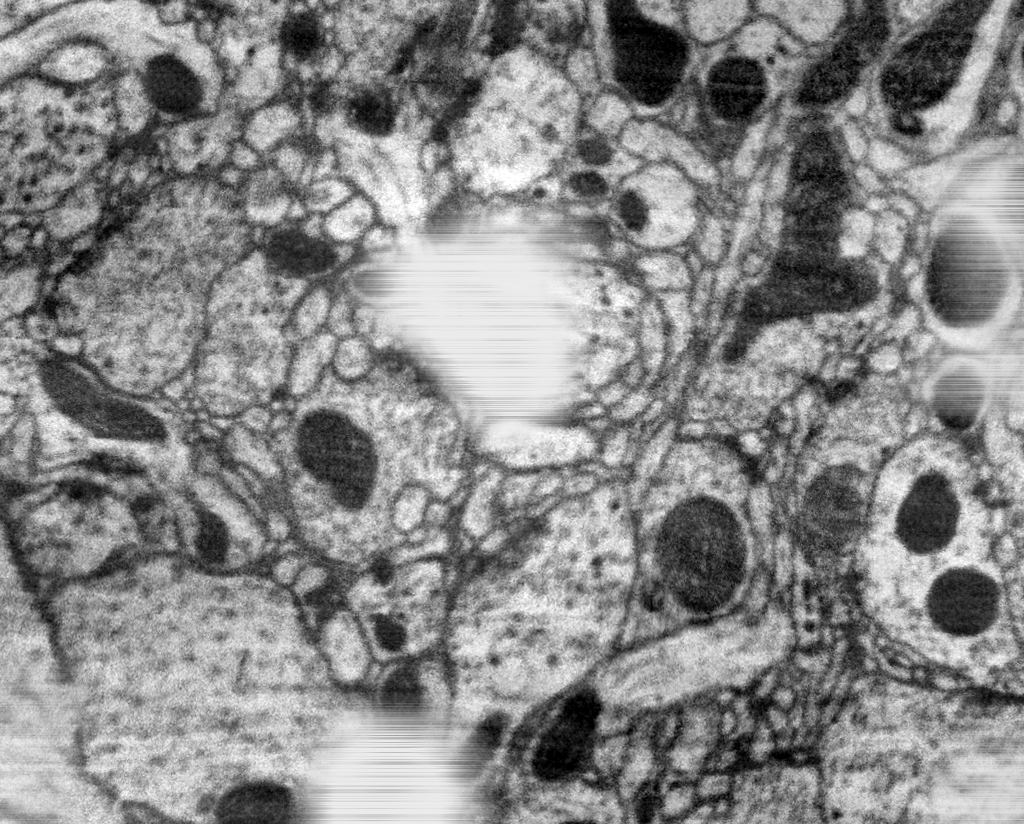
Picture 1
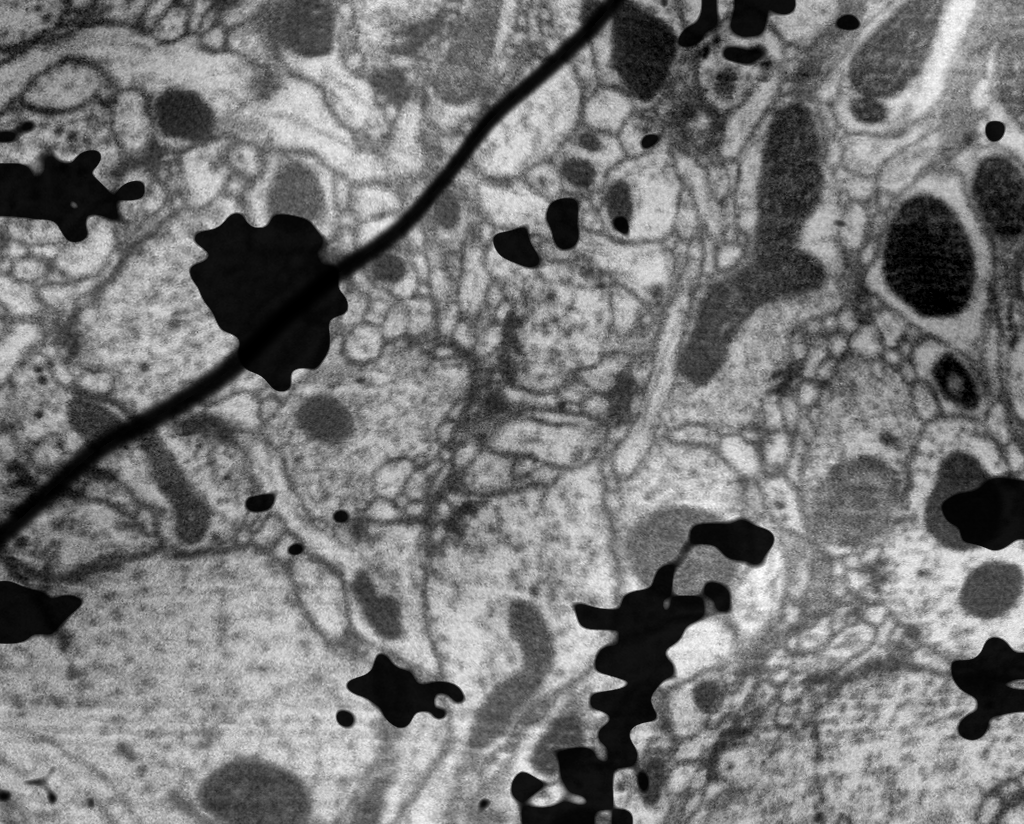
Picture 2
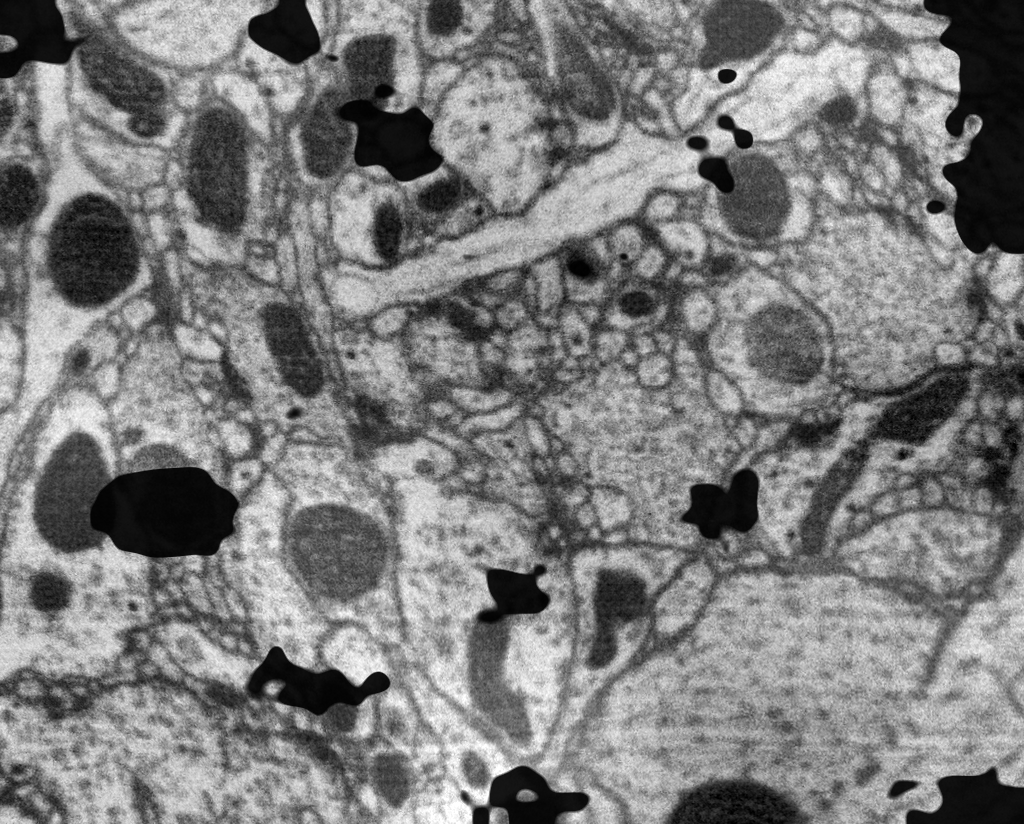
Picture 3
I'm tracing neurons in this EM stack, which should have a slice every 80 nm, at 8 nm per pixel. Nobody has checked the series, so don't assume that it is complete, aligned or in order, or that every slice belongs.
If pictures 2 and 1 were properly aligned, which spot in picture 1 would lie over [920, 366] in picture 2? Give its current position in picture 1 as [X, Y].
[929, 376]

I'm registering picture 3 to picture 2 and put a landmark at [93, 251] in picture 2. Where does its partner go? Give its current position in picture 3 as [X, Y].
[942, 222]

